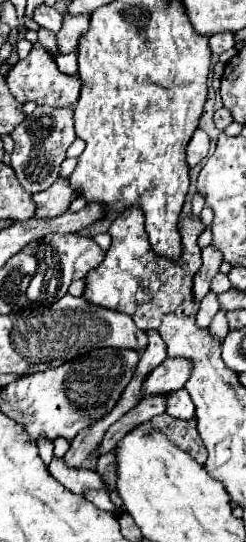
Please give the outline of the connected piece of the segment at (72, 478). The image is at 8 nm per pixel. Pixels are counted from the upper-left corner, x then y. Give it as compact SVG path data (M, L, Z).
M53 458L49 464L49 472L55 476L57 482L61 482L67 490L75 494L83 494L89 490L107 490L105 482L97 478L95 470L83 470L83 468L69 468L63 460Z

